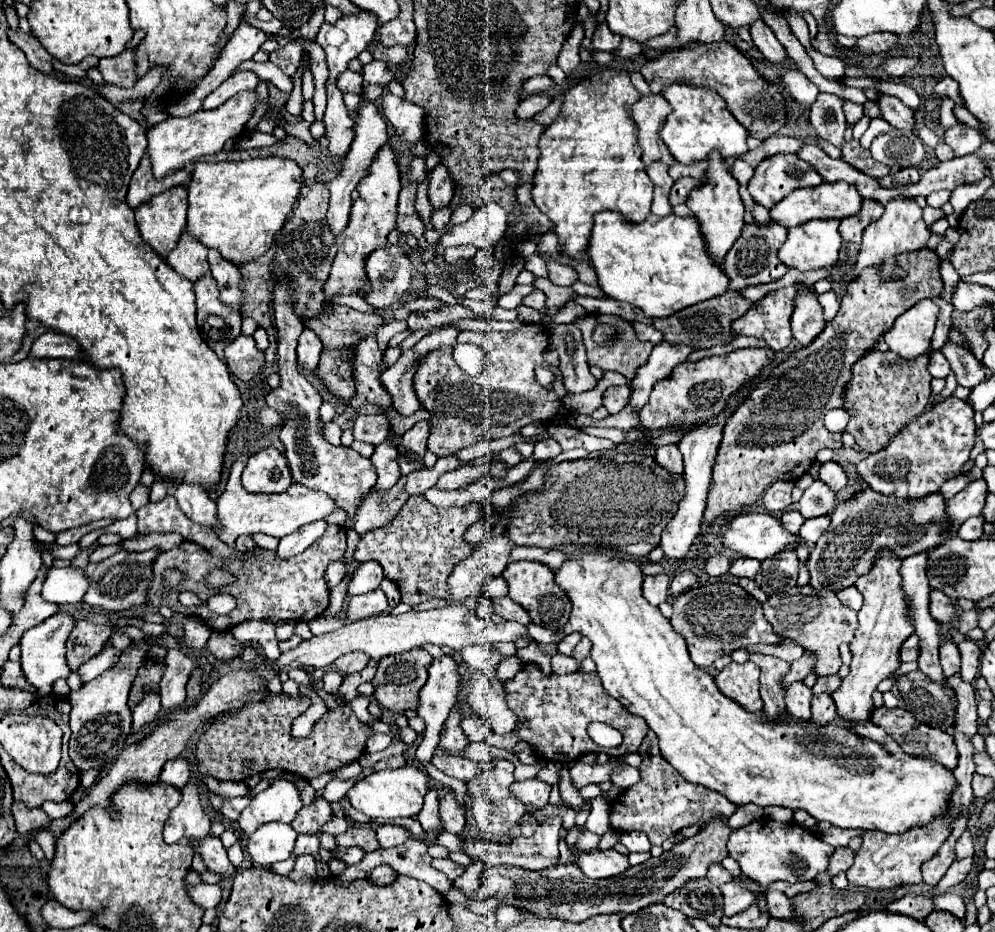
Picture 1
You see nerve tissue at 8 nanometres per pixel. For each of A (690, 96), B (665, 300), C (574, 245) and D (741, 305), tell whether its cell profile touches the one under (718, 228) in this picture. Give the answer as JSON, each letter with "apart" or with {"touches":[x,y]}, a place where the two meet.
{"A":{"touches":[717,153]},"B":{"touches":[704,241]},"C":"apart","D":"apart"}

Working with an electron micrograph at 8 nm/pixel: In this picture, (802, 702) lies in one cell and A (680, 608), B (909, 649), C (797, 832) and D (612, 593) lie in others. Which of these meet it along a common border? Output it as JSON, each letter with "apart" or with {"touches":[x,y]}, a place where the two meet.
{"A":"apart","B":"apart","C":"apart","D":{"touches":[798,718]}}

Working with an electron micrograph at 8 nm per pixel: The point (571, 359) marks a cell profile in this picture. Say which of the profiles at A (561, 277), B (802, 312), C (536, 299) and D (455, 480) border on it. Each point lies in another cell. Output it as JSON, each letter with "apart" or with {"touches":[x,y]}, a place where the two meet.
{"A":"apart","B":"apart","C":"apart","D":"apart"}

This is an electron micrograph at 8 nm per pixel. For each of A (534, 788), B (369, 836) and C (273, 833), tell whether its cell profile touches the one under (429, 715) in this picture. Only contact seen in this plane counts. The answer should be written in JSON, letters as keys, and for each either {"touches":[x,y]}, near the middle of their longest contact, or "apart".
{"A":"apart","B":"apart","C":"apart"}

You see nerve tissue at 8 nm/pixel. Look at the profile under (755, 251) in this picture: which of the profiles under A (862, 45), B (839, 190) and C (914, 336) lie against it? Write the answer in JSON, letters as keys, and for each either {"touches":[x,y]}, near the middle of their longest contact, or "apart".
{"A":"apart","B":{"touches":[780,223]},"C":"apart"}

